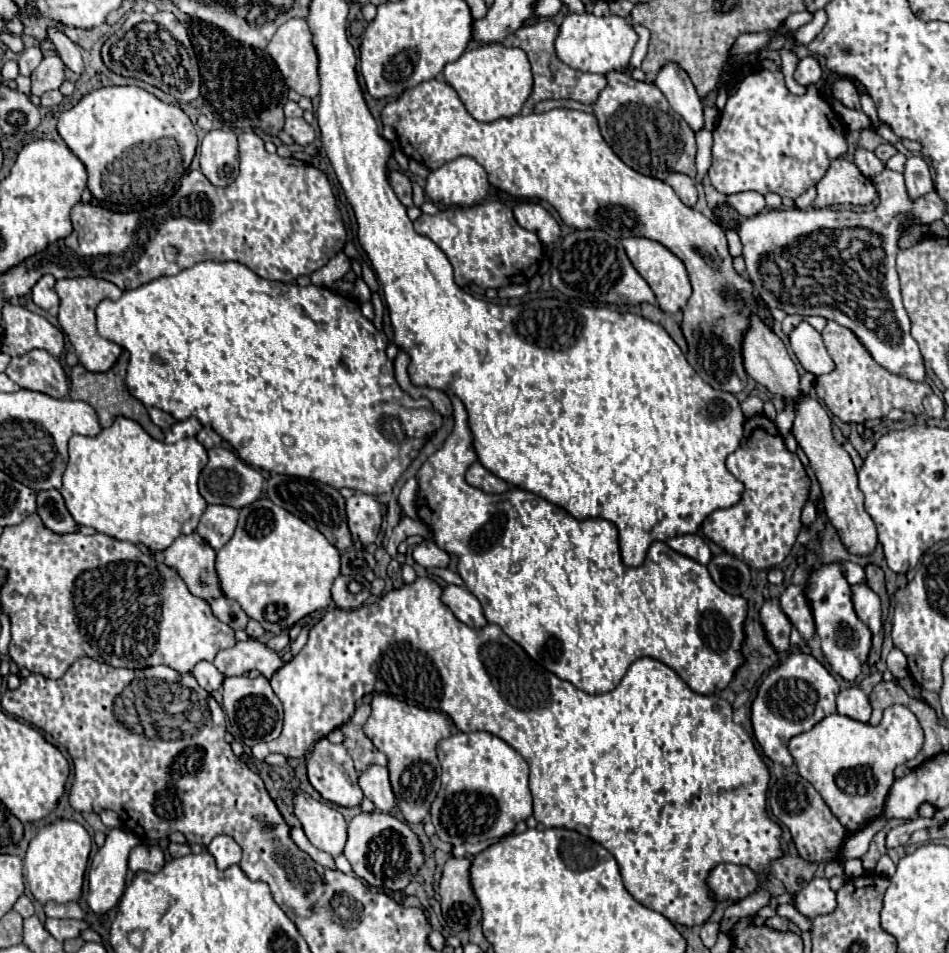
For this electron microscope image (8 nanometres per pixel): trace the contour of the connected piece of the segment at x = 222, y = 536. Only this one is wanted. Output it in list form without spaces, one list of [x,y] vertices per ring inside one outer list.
[[[209,505],[199,521],[197,533],[217,551],[221,549],[233,535],[237,527],[239,511],[227,505]]]

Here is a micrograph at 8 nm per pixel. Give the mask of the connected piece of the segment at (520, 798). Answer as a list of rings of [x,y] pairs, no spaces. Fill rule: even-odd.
[[[455,733],[437,745],[443,767],[441,791],[431,805],[431,821],[437,837],[451,845],[479,843],[503,837],[515,829],[519,821],[533,815],[529,793],[529,765],[503,739],[491,733]]]

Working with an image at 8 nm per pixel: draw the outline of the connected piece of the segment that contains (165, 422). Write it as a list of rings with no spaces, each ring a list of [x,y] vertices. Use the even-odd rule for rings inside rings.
[[[149,409],[149,415],[151,415],[151,421],[153,421],[157,427],[161,427],[163,431],[169,429],[169,427],[175,423],[175,419],[173,419],[169,413],[161,411],[161,409]]]

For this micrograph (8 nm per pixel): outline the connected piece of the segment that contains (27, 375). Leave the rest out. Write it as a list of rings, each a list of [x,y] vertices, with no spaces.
[[[35,349],[19,359],[11,359],[5,373],[11,381],[29,391],[39,391],[57,399],[63,399],[69,393],[67,375],[61,363],[43,349]]]

